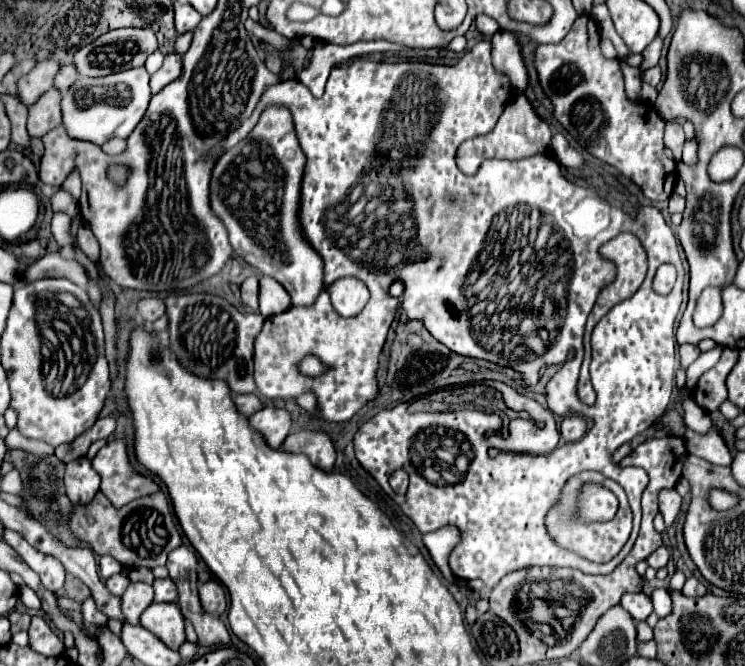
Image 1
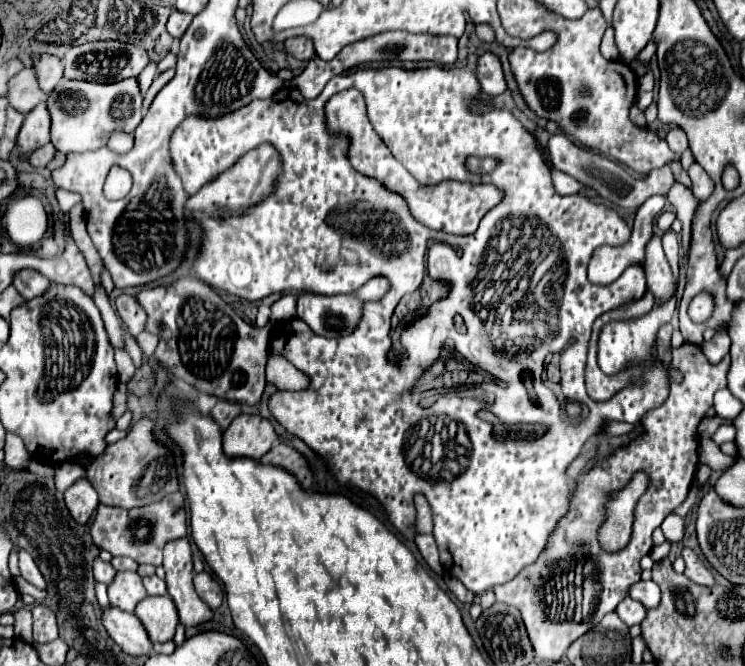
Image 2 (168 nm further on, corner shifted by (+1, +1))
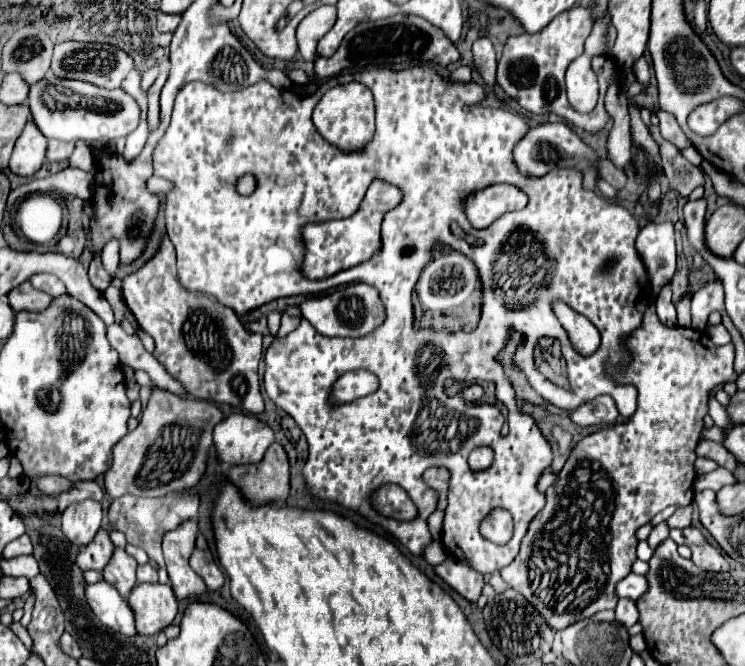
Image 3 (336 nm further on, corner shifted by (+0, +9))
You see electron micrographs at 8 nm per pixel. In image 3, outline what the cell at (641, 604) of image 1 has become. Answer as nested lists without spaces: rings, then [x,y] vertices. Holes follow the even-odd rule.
[[[618,599],[618,605],[616,605],[616,619],[618,619],[622,625],[632,627],[632,625],[638,621],[636,603],[630,601],[630,599]]]

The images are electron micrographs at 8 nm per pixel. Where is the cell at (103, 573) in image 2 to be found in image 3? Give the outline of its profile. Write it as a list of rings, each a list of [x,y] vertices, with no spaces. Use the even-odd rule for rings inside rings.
[[[102,529],[102,531],[96,533],[94,541],[92,541],[90,545],[86,545],[86,547],[78,553],[76,561],[78,561],[78,565],[80,565],[84,571],[88,571],[88,569],[102,571],[102,569],[108,565],[112,553],[114,553],[114,545],[110,543],[108,531]]]

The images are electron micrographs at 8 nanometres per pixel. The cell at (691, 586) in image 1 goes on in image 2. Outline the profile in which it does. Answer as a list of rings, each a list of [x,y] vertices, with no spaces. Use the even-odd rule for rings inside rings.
[[[683,547],[681,551],[681,557],[685,559],[685,575],[691,579],[691,581],[697,581],[699,585],[715,585],[715,577],[713,577],[713,571],[707,563],[707,559],[699,557],[693,549],[689,547]]]

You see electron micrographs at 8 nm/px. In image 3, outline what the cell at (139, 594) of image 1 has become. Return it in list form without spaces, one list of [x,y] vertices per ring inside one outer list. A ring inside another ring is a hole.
[[[114,549],[110,563],[104,567],[104,579],[126,599],[136,585],[136,567],[134,557],[126,555],[124,549]]]

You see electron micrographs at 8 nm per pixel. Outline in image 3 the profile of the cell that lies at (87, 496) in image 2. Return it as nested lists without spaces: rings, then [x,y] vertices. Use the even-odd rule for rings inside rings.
[[[86,499],[62,511],[62,531],[78,547],[88,545],[102,523],[102,505]]]

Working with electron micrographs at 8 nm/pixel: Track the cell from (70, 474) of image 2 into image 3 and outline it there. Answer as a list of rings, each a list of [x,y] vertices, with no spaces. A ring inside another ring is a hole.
[[[78,481],[78,483],[72,483],[72,487],[68,491],[62,491],[58,493],[58,507],[60,511],[72,503],[78,503],[78,501],[84,501],[84,499],[96,499],[96,501],[102,501],[104,493],[100,489],[98,483],[94,481]]]

